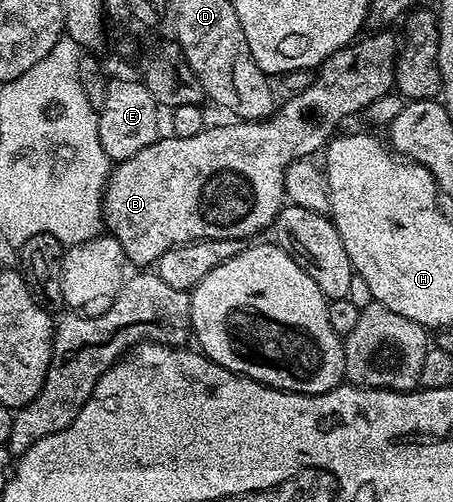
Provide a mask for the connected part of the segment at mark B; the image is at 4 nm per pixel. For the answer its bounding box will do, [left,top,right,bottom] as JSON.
[101,28,399,268]

